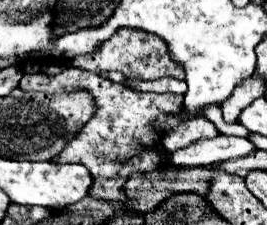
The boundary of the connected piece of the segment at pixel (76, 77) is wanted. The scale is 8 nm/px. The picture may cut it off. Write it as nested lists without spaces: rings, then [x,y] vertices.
[[[65,68],[57,76],[49,76],[43,72],[37,74],[23,74],[19,86],[27,92],[65,92],[65,90],[89,90],[99,104],[99,110],[89,120],[87,126],[83,126],[81,134],[77,134],[63,151],[58,154],[55,162],[77,162],[83,164],[95,174],[95,190],[91,190],[91,196],[103,198],[103,200],[123,200],[121,188],[129,180],[131,172],[137,178],[145,178],[147,174],[161,176],[167,172],[167,154],[163,146],[159,146],[161,138],[149,128],[151,120],[155,120],[163,112],[181,112],[183,96],[165,92],[139,92],[131,90],[123,84],[115,84],[109,78],[103,78],[99,74],[79,70],[79,68]]]

